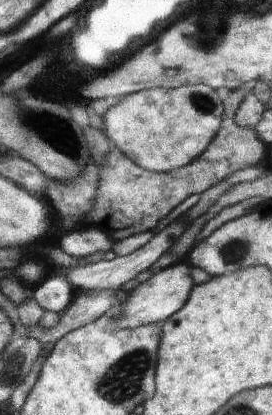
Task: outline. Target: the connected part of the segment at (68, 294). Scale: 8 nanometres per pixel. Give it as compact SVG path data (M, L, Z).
M51 276L35 288L36 301L47 311L63 315L74 303L76 291L66 276Z

